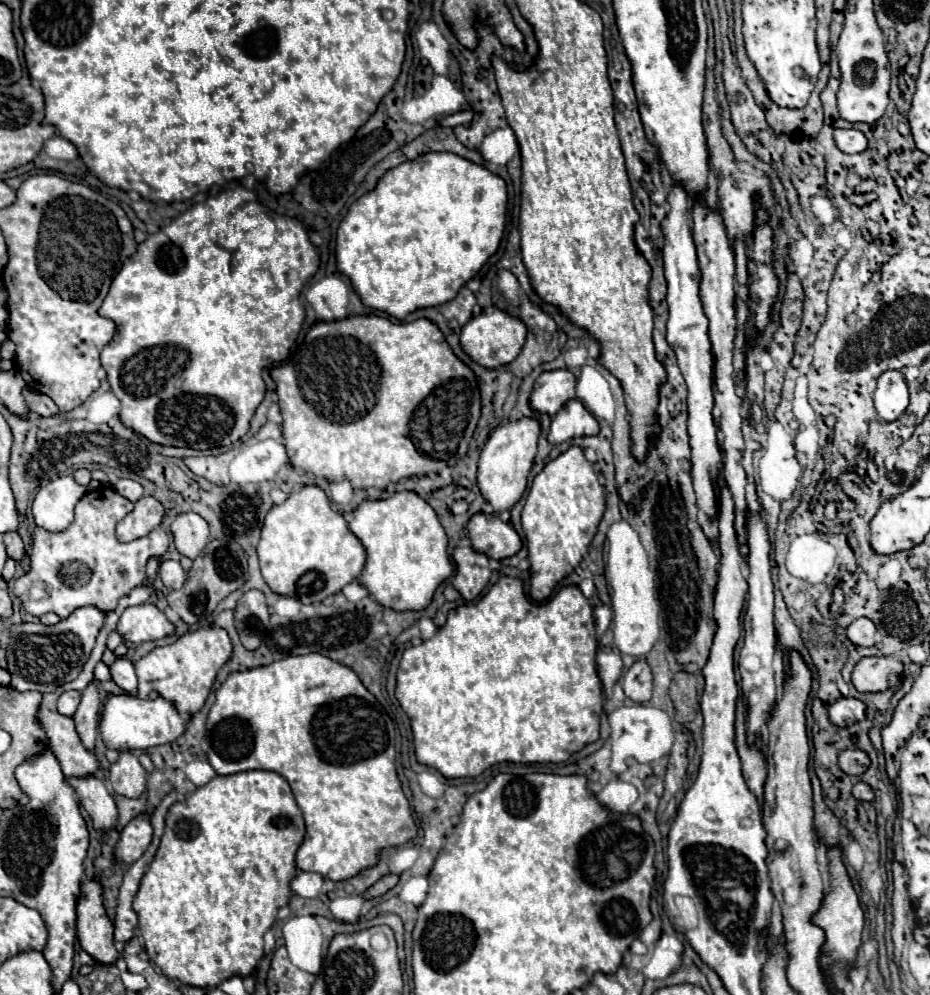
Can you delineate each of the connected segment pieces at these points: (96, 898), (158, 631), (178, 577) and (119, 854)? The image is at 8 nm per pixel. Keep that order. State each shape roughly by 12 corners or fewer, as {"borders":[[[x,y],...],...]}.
{"borders":[[[80,884],[76,928],[82,948],[102,964],[116,962],[114,926],[102,886]],[[154,604],[126,608],[116,632],[134,644],[174,632]],[[164,560],[158,574],[168,590],[186,582],[180,562]],[[140,814],[122,830],[116,860],[136,862],[152,840],[150,818]]]}

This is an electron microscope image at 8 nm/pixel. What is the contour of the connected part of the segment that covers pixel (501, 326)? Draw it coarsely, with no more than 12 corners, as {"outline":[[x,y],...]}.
{"outline":[[504,310],[474,316],[462,350],[486,368],[510,364],[526,326]]}

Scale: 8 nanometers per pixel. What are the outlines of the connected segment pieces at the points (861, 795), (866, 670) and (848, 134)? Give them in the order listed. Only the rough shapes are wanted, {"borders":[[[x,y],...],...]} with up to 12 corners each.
{"borders":[[[866,782],[852,788],[854,798],[874,800],[874,790]],[[892,656],[862,658],[852,672],[858,692],[882,692],[904,672]],[[834,130],[836,146],[846,154],[864,152],[866,136],[858,130]]]}

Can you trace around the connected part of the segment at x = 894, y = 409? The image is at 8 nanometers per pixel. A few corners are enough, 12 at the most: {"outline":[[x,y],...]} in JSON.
{"outline":[[900,372],[878,376],[874,406],[882,420],[896,420],[908,406]]}

